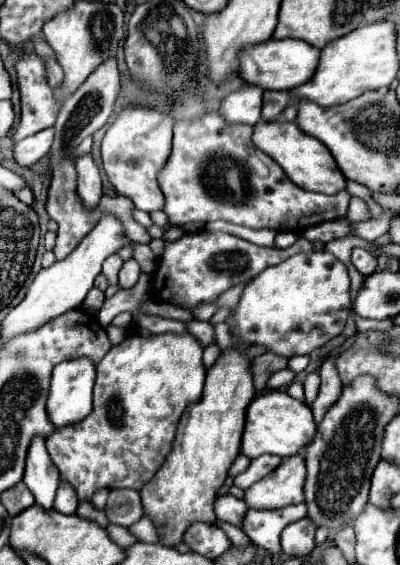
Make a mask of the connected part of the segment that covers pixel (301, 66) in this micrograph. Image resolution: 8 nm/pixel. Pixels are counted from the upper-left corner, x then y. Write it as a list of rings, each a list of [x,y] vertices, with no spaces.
[[[270,39],[266,43],[258,43],[252,47],[246,47],[244,53],[240,53],[240,77],[246,83],[258,85],[262,89],[294,89],[302,83],[306,83],[308,79],[312,79],[312,75],[316,73],[320,61],[320,51],[316,47],[310,47],[306,41],[300,39]]]

